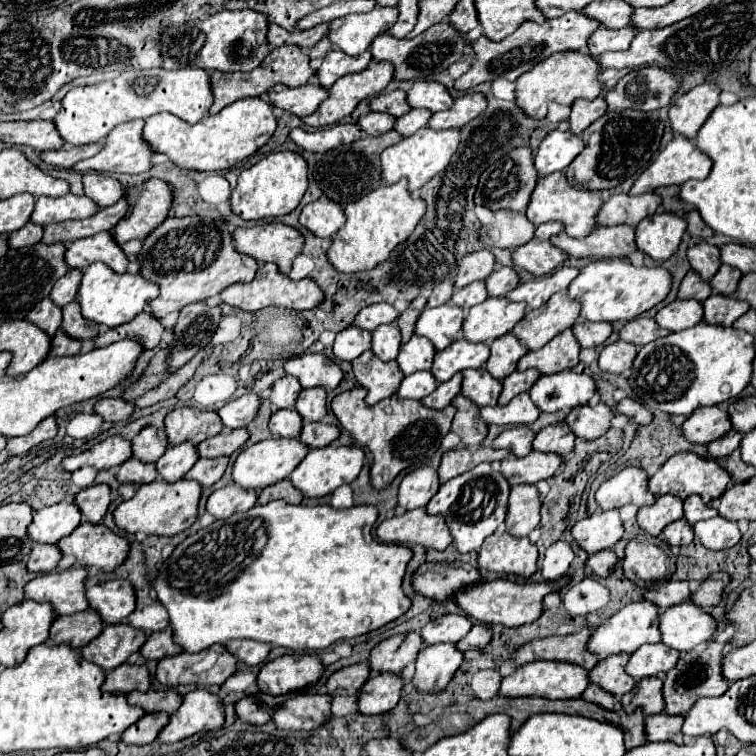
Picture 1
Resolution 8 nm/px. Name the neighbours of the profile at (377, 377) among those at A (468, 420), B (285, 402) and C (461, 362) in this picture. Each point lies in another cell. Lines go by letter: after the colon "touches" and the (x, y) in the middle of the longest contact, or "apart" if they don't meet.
A: apart
B: apart
C: apart

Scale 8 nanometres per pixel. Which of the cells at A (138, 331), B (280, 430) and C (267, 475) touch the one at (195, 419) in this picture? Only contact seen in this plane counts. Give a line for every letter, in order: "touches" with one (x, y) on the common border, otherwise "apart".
A: apart
B: apart
C: apart

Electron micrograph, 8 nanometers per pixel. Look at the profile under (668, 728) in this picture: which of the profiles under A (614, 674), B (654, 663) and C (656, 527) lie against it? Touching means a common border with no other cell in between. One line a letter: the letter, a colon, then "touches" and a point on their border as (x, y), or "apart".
A: apart
B: apart
C: apart

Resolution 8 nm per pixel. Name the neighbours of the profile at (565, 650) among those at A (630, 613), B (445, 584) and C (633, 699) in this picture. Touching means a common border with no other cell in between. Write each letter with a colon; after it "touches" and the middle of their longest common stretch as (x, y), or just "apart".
A: touches (588, 648)
B: apart
C: apart

